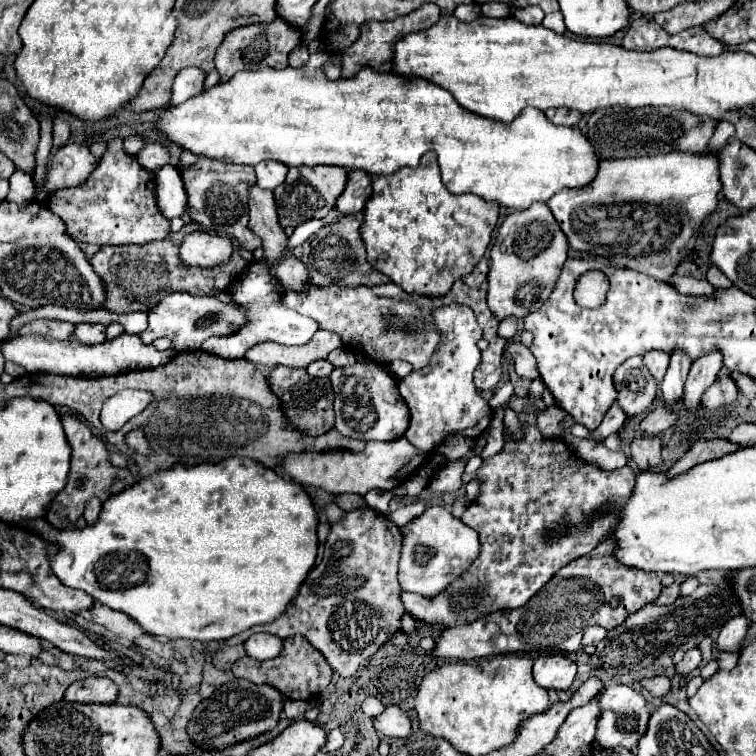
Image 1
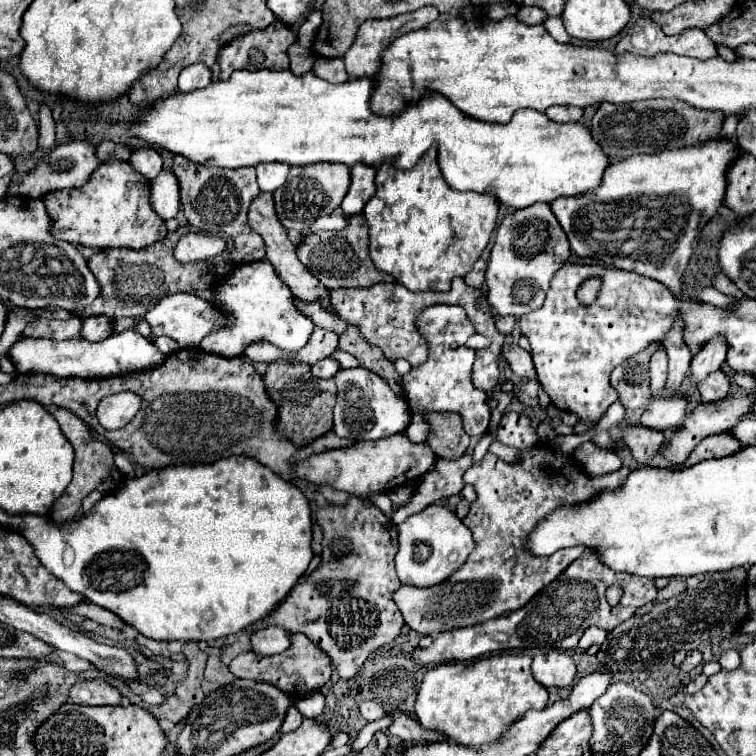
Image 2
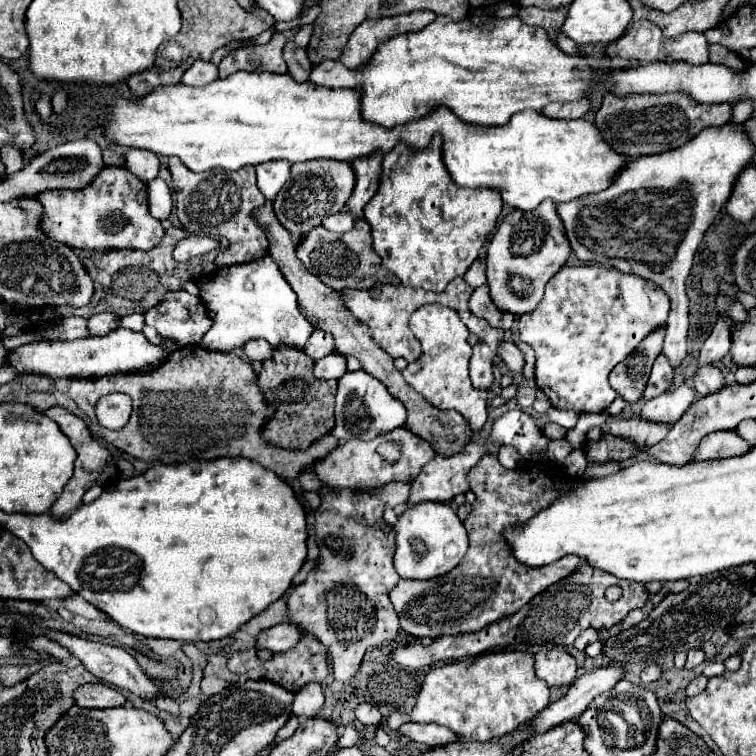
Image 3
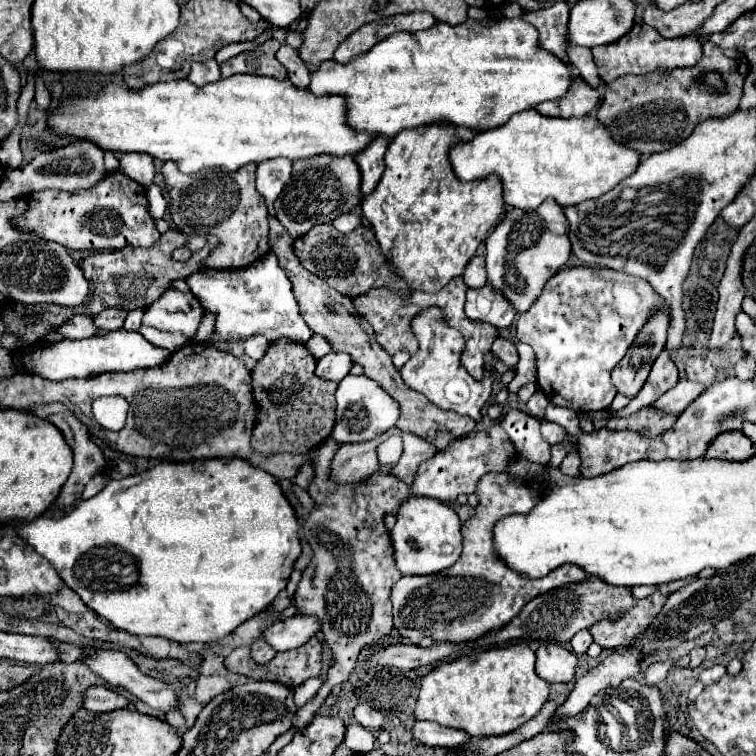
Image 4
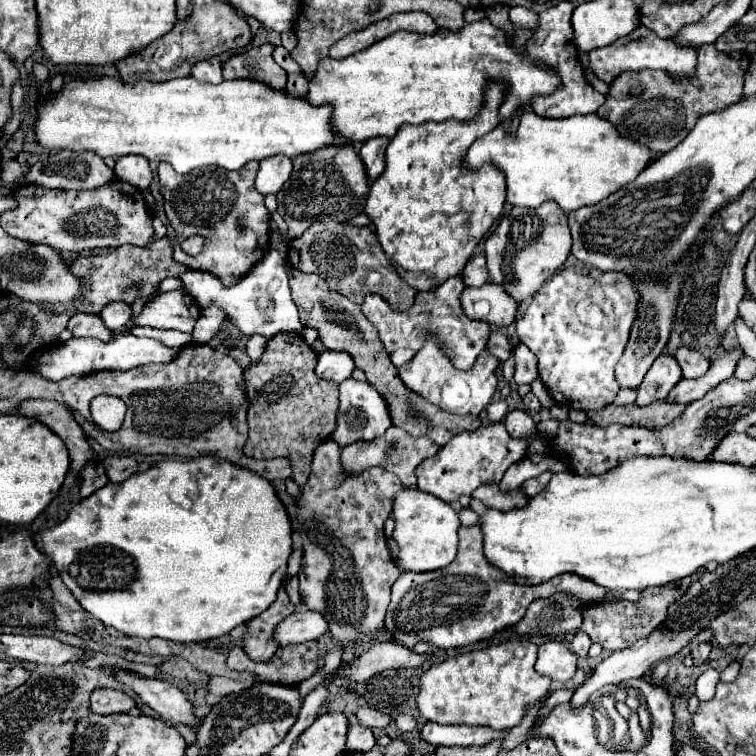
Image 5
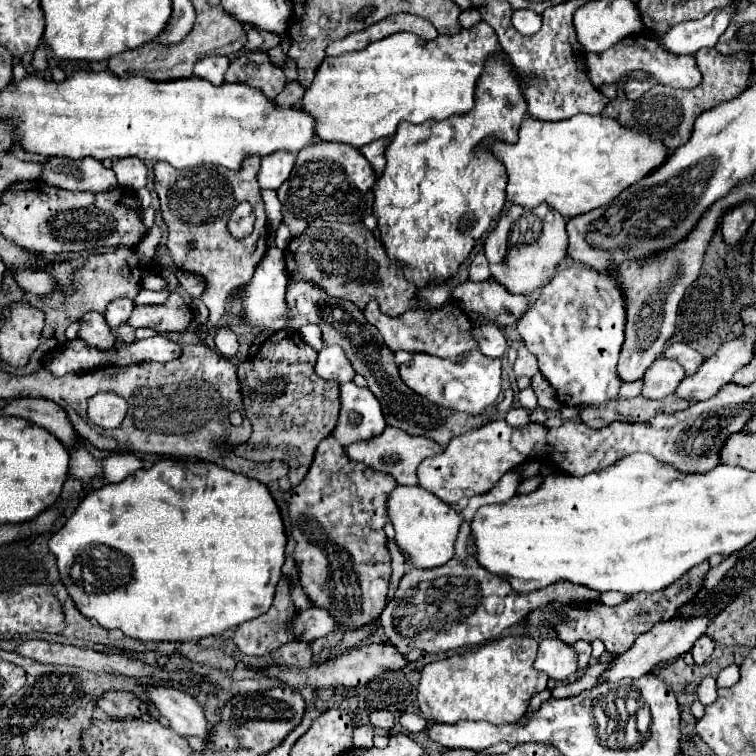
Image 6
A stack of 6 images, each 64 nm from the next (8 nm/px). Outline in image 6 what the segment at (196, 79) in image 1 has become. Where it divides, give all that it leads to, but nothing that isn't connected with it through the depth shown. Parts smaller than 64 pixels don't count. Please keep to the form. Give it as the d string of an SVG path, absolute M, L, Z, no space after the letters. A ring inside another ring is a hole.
M208 56L196 62L194 66L194 76L204 78L208 82L212 82L214 86L220 86L224 82L224 72L230 64L228 56Z

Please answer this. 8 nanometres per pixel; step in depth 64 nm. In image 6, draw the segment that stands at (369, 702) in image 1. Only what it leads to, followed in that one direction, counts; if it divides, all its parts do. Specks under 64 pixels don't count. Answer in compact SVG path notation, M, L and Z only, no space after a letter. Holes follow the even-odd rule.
M376 710L370 714L370 724L374 728L382 728L382 730L390 730L394 726L394 716L386 710Z

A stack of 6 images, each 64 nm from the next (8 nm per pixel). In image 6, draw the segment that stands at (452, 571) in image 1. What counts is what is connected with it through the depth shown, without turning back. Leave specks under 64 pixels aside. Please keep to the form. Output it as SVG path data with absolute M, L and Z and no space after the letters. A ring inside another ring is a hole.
M396 486L388 498L388 516L396 530L396 544L400 546L410 566L428 570L442 566L454 558L458 528L466 520L464 512L456 512L452 506L444 504L430 492L424 492L420 486Z

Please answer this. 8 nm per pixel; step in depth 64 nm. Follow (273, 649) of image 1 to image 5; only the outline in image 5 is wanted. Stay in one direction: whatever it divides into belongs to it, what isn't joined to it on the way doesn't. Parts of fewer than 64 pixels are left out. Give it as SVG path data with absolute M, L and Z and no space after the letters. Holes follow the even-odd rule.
M294 612L286 620L282 620L274 630L274 642L278 646L288 644L304 644L310 640L318 640L328 630L324 616L318 612Z

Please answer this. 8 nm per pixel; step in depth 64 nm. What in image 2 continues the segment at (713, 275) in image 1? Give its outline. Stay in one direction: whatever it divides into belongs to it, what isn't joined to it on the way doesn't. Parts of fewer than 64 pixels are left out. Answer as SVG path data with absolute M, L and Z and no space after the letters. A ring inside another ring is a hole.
M723 273L717 274L713 281L713 287L718 291L726 294L727 296L733 296L736 298L744 298L745 295L738 289L738 287Z

